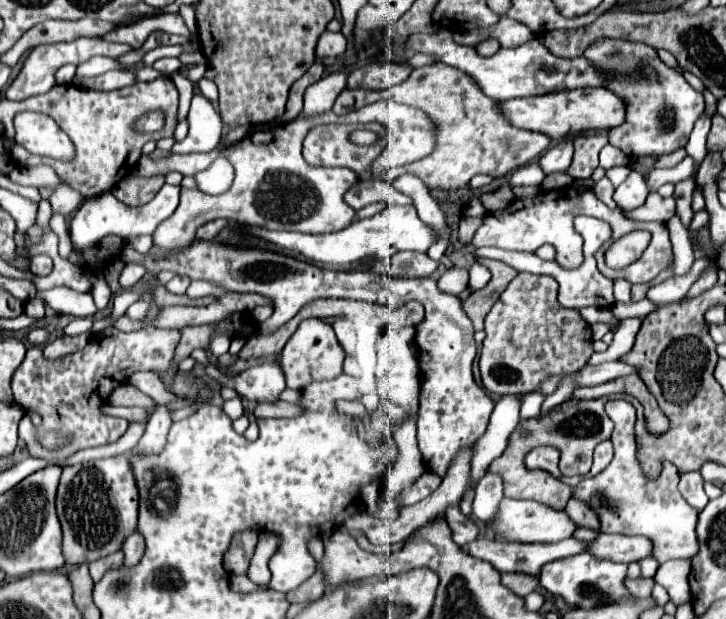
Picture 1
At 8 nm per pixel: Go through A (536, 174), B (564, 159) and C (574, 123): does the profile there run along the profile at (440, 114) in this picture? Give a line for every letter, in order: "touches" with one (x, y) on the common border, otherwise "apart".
A: touches (521, 166)
B: touches (545, 150)
C: touches (521, 128)

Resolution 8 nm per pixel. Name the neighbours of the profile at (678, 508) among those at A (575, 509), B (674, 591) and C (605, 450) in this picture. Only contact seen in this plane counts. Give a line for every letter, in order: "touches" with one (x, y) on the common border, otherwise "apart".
A: touches (590, 508)
B: touches (675, 558)
C: touches (608, 463)

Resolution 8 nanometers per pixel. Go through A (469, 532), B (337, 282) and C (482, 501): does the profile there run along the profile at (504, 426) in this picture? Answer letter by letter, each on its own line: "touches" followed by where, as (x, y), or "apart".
A: touches (462, 513)
B: touches (487, 424)
C: touches (474, 493)

